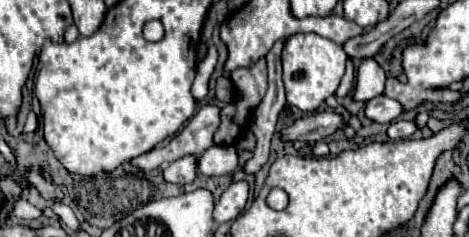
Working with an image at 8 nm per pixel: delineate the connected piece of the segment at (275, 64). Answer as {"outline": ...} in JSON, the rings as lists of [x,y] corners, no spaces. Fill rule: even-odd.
{"outline":[[[279,40],[271,48],[271,52],[265,56],[267,68],[269,68],[269,88],[251,118],[251,132],[257,138],[257,146],[253,150],[253,158],[243,166],[245,174],[259,172],[261,166],[267,162],[271,140],[273,140],[273,134],[277,132],[277,120],[279,120],[279,114],[287,102],[283,80],[281,80],[281,76],[283,76],[283,68],[281,68],[283,46],[285,46],[285,40]]]}

